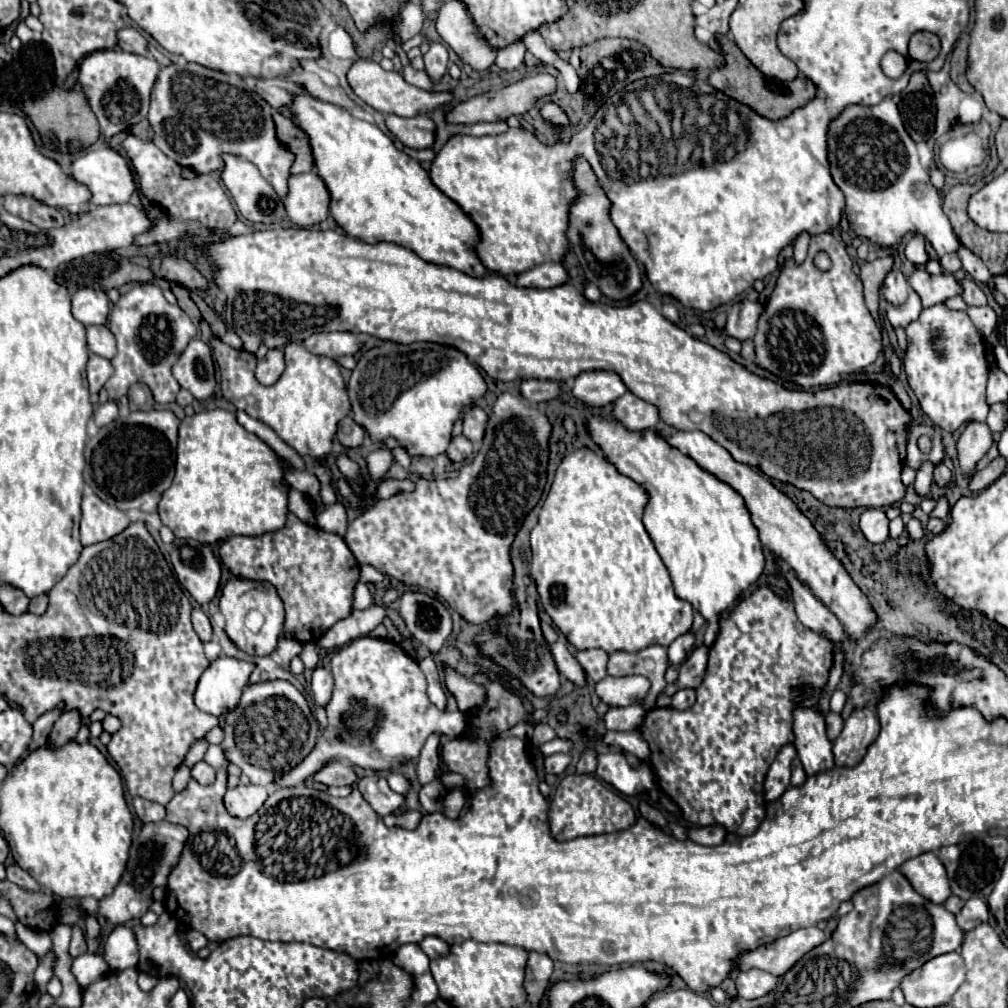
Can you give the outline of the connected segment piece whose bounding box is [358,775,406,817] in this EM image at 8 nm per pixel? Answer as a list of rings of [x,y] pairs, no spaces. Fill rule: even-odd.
[[[372,775],[372,777],[364,777],[358,781],[358,789],[362,793],[362,797],[372,805],[372,809],[384,817],[390,813],[396,813],[404,803],[406,797],[400,793],[394,793],[386,779],[380,775]]]

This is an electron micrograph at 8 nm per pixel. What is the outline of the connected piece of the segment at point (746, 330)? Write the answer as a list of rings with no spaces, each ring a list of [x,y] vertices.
[[[748,299],[734,303],[728,311],[728,321],[724,327],[724,333],[728,337],[734,337],[738,341],[746,341],[752,339],[752,335],[756,333],[756,319],[760,317],[762,311],[762,303],[752,303]]]

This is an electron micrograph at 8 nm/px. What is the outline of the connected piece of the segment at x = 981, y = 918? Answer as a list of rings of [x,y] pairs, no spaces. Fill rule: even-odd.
[[[968,899],[966,905],[962,907],[962,911],[956,915],[958,919],[958,925],[962,931],[970,931],[972,927],[976,927],[978,923],[984,923],[988,921],[990,917],[990,911],[988,911],[988,905],[982,901],[982,899]]]

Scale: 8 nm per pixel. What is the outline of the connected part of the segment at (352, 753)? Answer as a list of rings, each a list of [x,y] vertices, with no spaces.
[[[360,637],[350,645],[342,647],[338,653],[334,653],[330,661],[330,669],[334,675],[334,693],[326,707],[328,727],[320,733],[318,743],[314,751],[308,755],[308,759],[304,759],[300,767],[294,767],[288,775],[284,775],[284,779],[278,781],[280,785],[302,785],[324,763],[332,759],[348,759],[358,767],[374,769],[374,771],[394,769],[400,763],[418,757],[424,747],[424,741],[432,733],[440,733],[448,737],[460,737],[464,733],[464,713],[446,713],[446,711],[440,711],[434,703],[430,703],[426,695],[426,677],[420,671],[418,663],[392,641]]]

